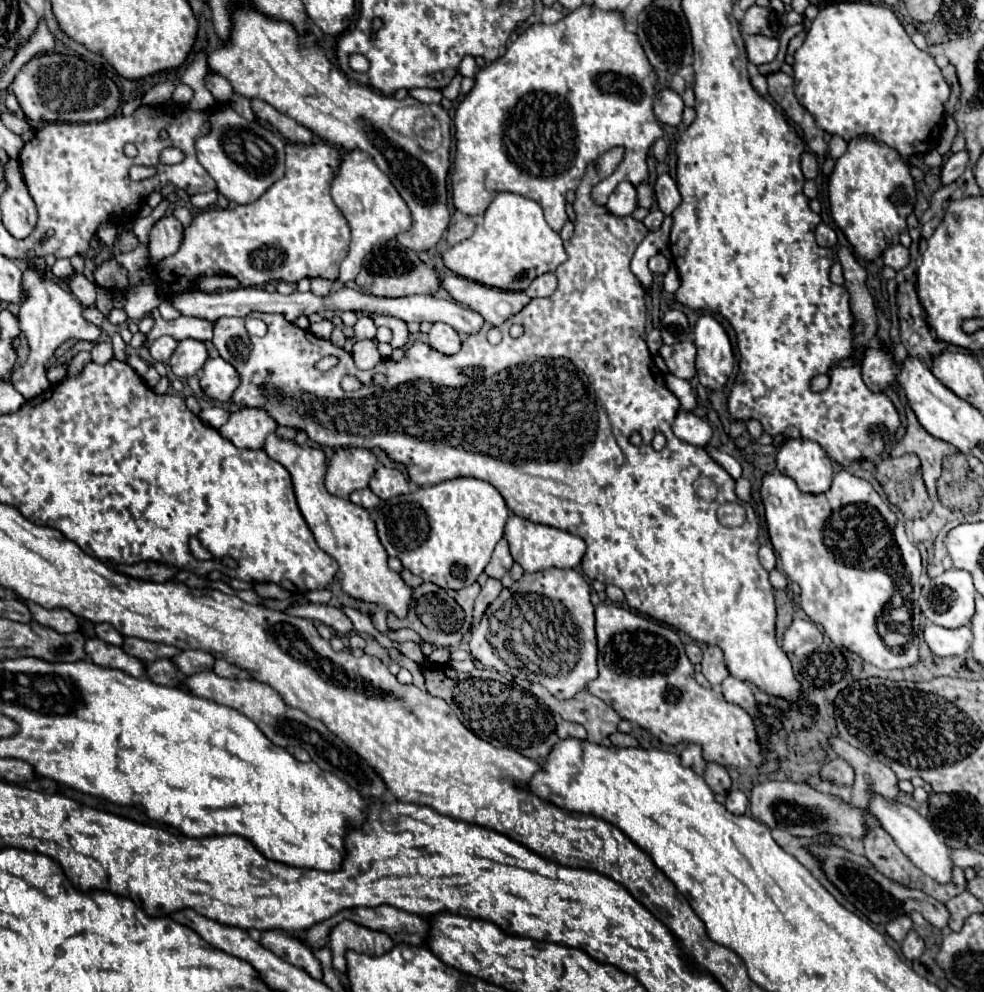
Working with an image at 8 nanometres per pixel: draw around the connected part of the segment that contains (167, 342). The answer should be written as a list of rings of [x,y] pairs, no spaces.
[[[164,335],[164,337],[158,337],[156,341],[152,341],[150,353],[152,353],[152,357],[154,357],[156,361],[168,363],[170,357],[172,357],[172,353],[174,353],[174,349],[176,349],[176,345],[178,345],[178,341],[176,341],[174,337]]]

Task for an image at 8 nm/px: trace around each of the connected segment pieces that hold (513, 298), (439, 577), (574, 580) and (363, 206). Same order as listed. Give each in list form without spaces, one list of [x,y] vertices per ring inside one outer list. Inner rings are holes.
[[[458,275],[446,277],[442,281],[442,287],[458,303],[468,305],[494,327],[500,327],[506,319],[516,315],[530,301],[530,297],[522,291],[502,291],[496,287],[486,287],[482,283],[474,283]]]
[[[456,477],[414,493],[382,501],[374,513],[378,537],[390,557],[398,557],[414,575],[442,589],[472,585],[486,569],[494,545],[502,539],[508,507],[486,481]]]
[[[550,567],[538,573],[524,573],[512,589],[502,589],[498,599],[486,609],[480,625],[472,631],[470,653],[484,667],[540,683],[556,699],[572,699],[598,677],[598,645],[590,585],[576,569]],[[526,621],[536,621],[534,639],[522,631]]]
[[[350,149],[342,155],[336,175],[330,183],[330,191],[332,191],[334,203],[348,219],[348,225],[352,231],[350,253],[346,255],[346,259],[340,265],[340,279],[338,279],[338,281],[346,283],[346,281],[356,279],[356,275],[360,271],[360,263],[364,261],[364,255],[368,251],[372,251],[372,247],[376,243],[384,243],[388,239],[394,239],[398,233],[408,231],[412,219],[410,219],[408,205],[404,203],[400,193],[394,189],[388,175],[384,175],[384,171],[380,171],[380,167],[374,163],[372,155],[368,155],[366,151]]]

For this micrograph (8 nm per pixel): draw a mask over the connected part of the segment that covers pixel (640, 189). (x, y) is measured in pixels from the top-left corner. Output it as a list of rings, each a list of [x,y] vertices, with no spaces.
[[[642,183],[637,187],[638,206],[650,209],[654,202],[652,187],[647,183]]]

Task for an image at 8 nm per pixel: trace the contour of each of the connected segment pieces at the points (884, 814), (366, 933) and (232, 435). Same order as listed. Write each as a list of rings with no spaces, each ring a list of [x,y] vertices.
[[[870,793],[870,801],[868,801],[868,813],[872,813],[872,817],[878,819],[880,827],[894,839],[894,843],[902,849],[902,853],[918,867],[922,869],[926,875],[930,875],[934,881],[938,883],[946,883],[952,875],[952,859],[948,855],[948,847],[938,839],[936,831],[932,829],[932,825],[928,823],[928,819],[924,819],[916,809],[912,809],[910,805],[898,801],[898,799],[886,799],[878,793]]]
[[[340,921],[330,931],[330,949],[334,955],[334,969],[344,973],[346,971],[346,959],[344,951],[360,951],[366,955],[382,955],[384,951],[390,951],[394,947],[394,941],[390,935],[382,931],[372,931],[364,925],[358,925],[354,921]]]
[[[240,409],[230,415],[222,425],[222,437],[232,441],[240,449],[262,449],[270,433],[276,431],[276,423],[256,409]]]

